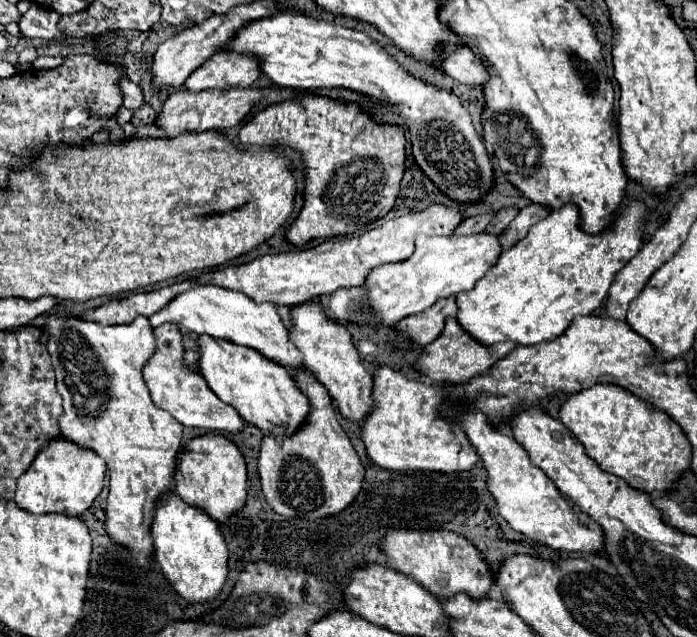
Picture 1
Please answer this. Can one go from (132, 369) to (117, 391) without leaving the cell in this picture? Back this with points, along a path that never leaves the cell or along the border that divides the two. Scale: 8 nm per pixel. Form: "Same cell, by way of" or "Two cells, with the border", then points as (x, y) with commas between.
Same cell, by way of (121, 378)

